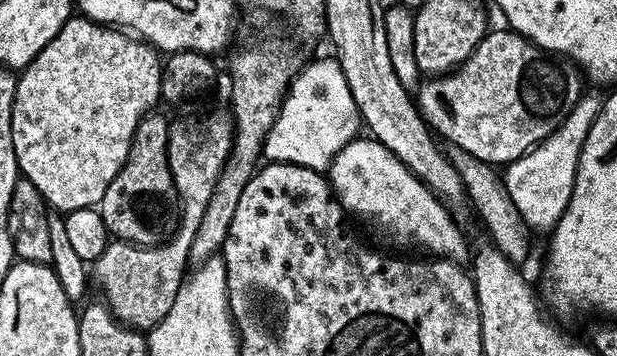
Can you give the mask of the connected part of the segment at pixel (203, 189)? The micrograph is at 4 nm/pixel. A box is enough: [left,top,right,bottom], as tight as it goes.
[93,110,235,333]

